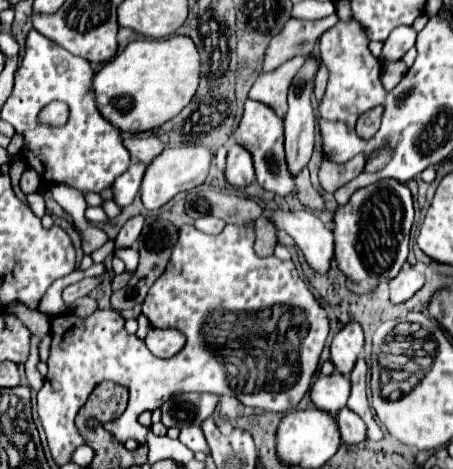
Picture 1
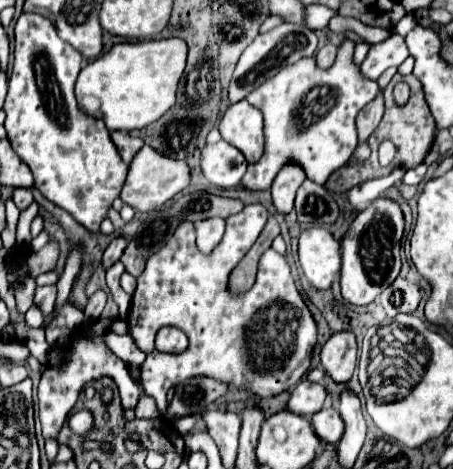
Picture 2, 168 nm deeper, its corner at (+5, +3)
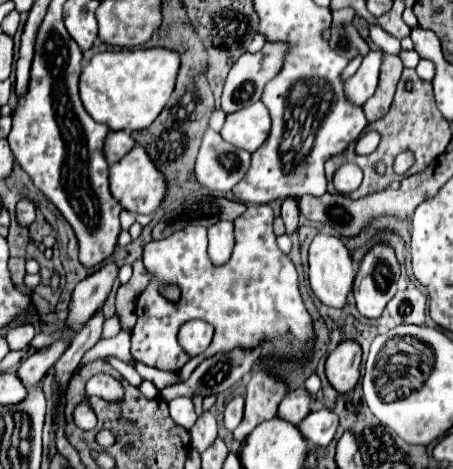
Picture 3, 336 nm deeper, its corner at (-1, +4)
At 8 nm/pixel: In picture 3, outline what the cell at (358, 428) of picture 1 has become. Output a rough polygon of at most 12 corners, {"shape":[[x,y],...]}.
{"shape":[[328,409],[312,411],[300,425],[302,437],[326,447],[338,429]]}

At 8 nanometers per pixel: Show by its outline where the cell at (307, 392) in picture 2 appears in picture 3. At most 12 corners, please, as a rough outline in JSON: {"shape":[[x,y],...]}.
{"shape":[[294,389],[280,401],[276,417],[298,425],[312,397]]}

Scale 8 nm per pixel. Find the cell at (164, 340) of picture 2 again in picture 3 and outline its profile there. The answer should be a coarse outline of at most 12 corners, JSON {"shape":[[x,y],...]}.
{"shape":[[200,319],[184,323],[178,341],[190,357],[212,343],[214,327]]}

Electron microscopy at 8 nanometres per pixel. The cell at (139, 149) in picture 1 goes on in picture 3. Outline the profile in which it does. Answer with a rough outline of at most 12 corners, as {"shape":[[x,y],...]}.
{"shape":[[110,131],[104,141],[108,163],[120,161],[136,141],[126,131]]}

